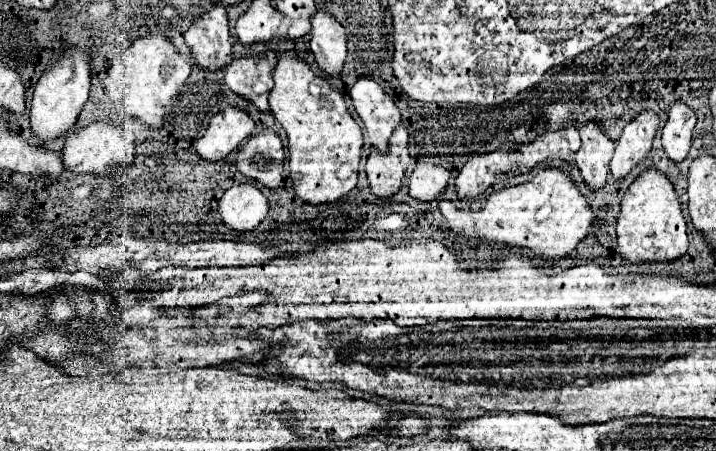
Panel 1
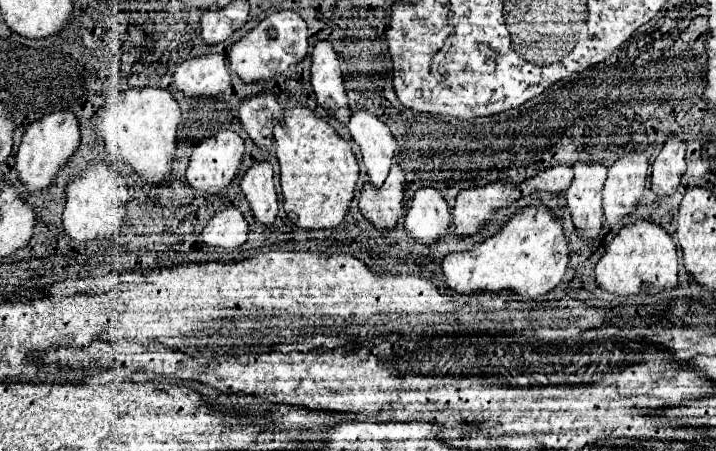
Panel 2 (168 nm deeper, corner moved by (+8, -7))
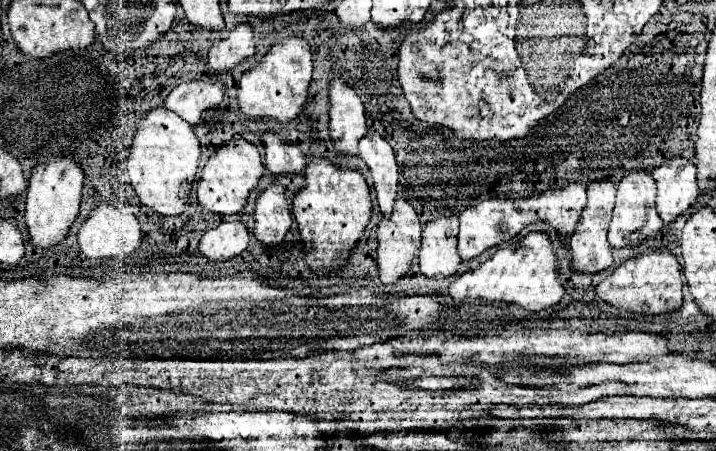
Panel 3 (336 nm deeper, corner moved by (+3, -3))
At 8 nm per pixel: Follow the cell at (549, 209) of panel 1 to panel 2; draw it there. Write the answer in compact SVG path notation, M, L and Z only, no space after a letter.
M537 200L531 206L513 212L507 222L493 236L485 238L471 250L451 252L441 266L447 286L453 292L477 290L515 290L523 300L537 300L541 294L553 290L569 264L569 242L563 228L563 218L557 218L547 206Z

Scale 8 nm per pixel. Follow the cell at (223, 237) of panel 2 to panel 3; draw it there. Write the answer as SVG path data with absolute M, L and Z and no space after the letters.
M222 222L218 228L208 230L198 244L198 254L206 260L220 262L238 256L248 246L248 232L242 222Z

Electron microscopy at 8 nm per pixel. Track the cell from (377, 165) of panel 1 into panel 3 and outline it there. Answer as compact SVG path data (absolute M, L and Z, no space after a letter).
M398 198L392 216L382 218L382 222L378 226L378 272L380 272L382 284L386 284L386 286L396 284L400 278L404 278L408 274L408 270L412 268L414 254L420 246L420 232L422 232L422 222L420 222L418 214L414 212L412 204Z

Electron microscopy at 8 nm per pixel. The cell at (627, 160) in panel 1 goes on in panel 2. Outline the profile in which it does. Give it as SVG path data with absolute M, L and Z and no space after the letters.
M629 150L621 160L609 166L609 176L603 186L603 212L607 224L635 210L643 196L649 176L649 162L645 150Z

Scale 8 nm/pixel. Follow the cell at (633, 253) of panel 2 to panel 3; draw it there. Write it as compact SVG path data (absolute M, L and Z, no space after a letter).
M650 250L636 260L628 260L618 266L604 282L598 284L596 294L602 302L628 310L640 316L666 314L680 310L682 306L682 270L678 260L668 250Z

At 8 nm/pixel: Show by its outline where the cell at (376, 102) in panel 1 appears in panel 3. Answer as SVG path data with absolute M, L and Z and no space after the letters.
M380 134L364 136L358 146L360 158L370 168L380 212L382 216L390 216L394 210L394 202L398 198L398 180L400 180L394 150Z

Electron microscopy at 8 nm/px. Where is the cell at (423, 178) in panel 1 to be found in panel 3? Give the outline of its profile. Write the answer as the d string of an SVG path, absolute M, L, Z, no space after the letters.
M438 218L422 226L422 244L418 250L420 274L426 278L448 278L458 272L460 256L456 252L458 218Z

